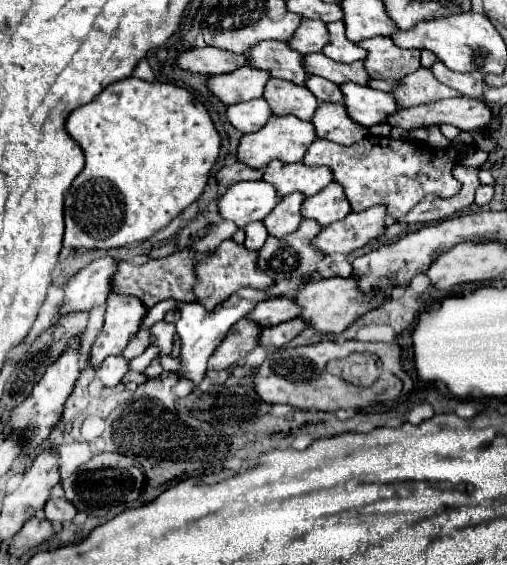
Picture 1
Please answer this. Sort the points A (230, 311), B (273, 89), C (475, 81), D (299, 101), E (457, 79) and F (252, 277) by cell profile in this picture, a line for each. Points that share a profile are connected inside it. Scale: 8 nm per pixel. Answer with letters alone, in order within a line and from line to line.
A
B D
C E
F

